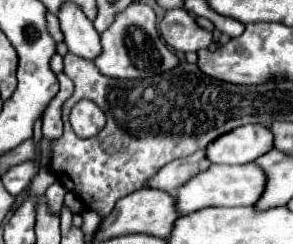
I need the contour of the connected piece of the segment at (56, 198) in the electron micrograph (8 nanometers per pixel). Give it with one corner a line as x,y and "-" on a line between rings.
58,181
46,189
46,199
48,199
48,207
52,213
60,213
64,195
66,195
66,189

